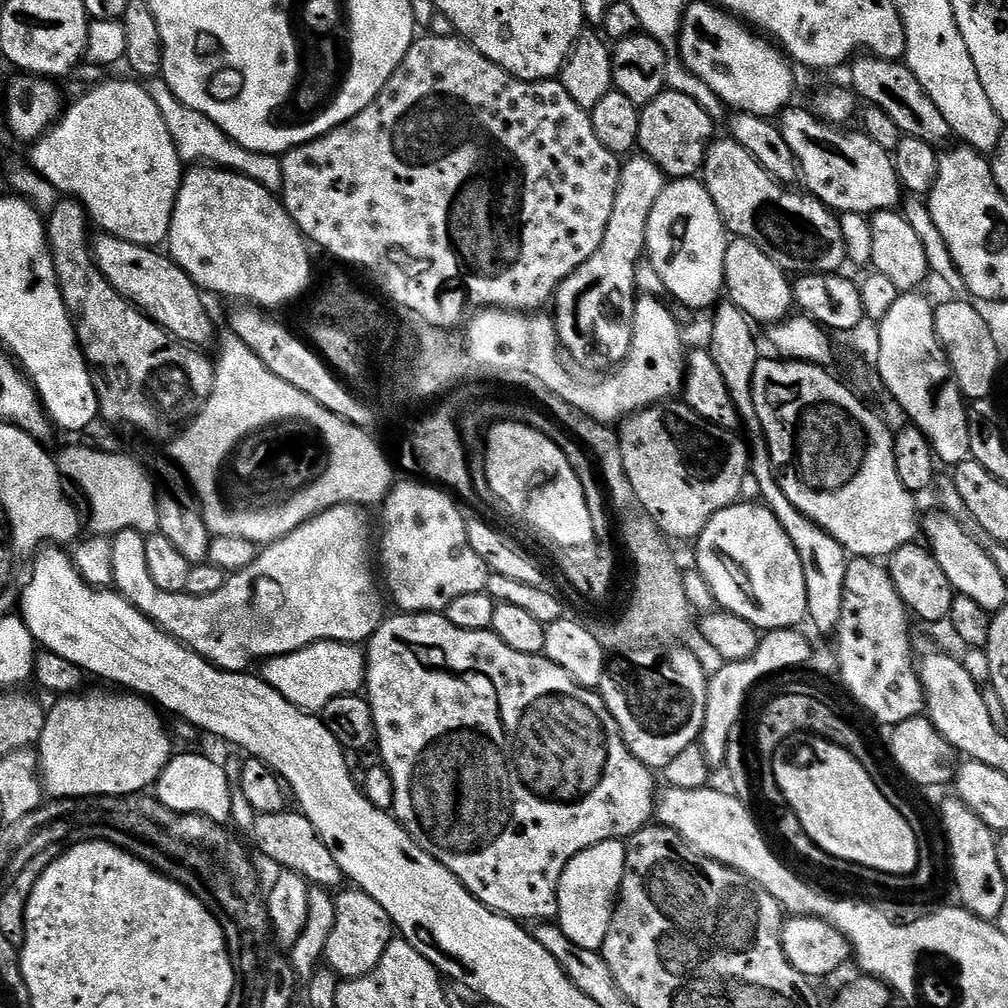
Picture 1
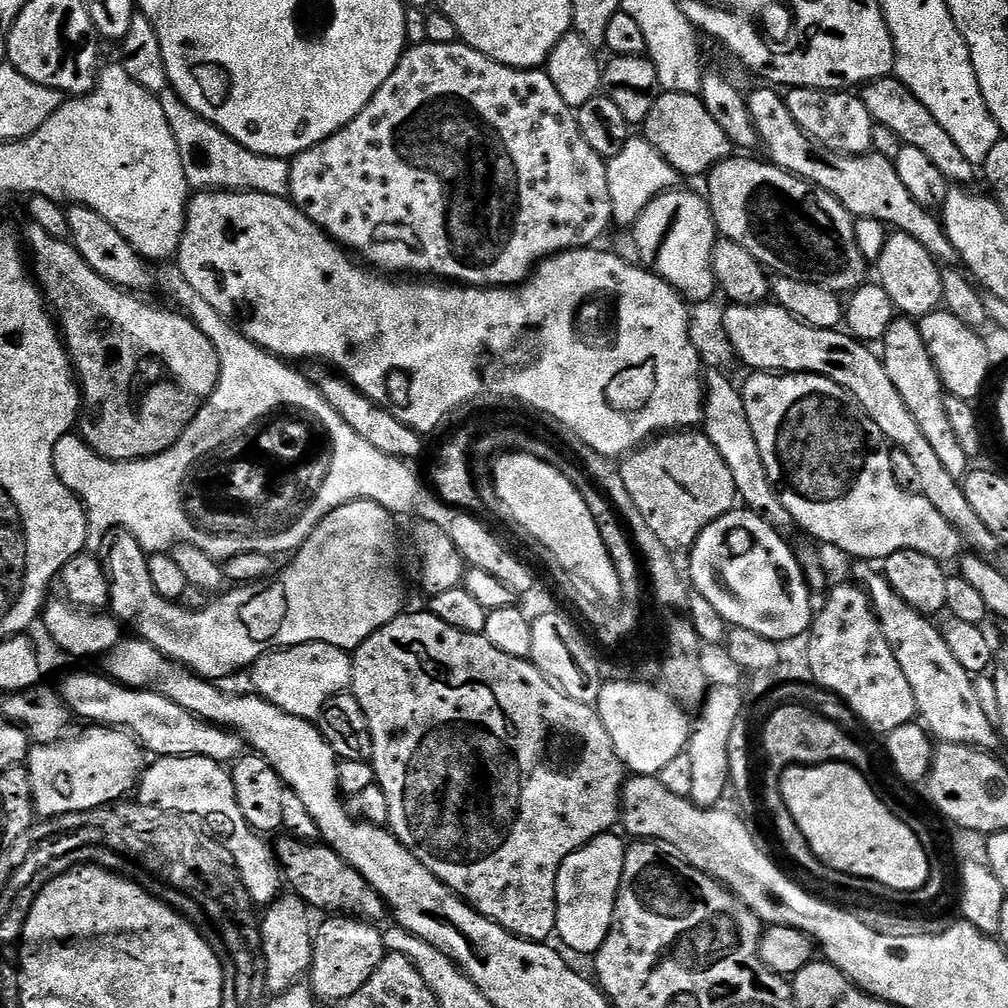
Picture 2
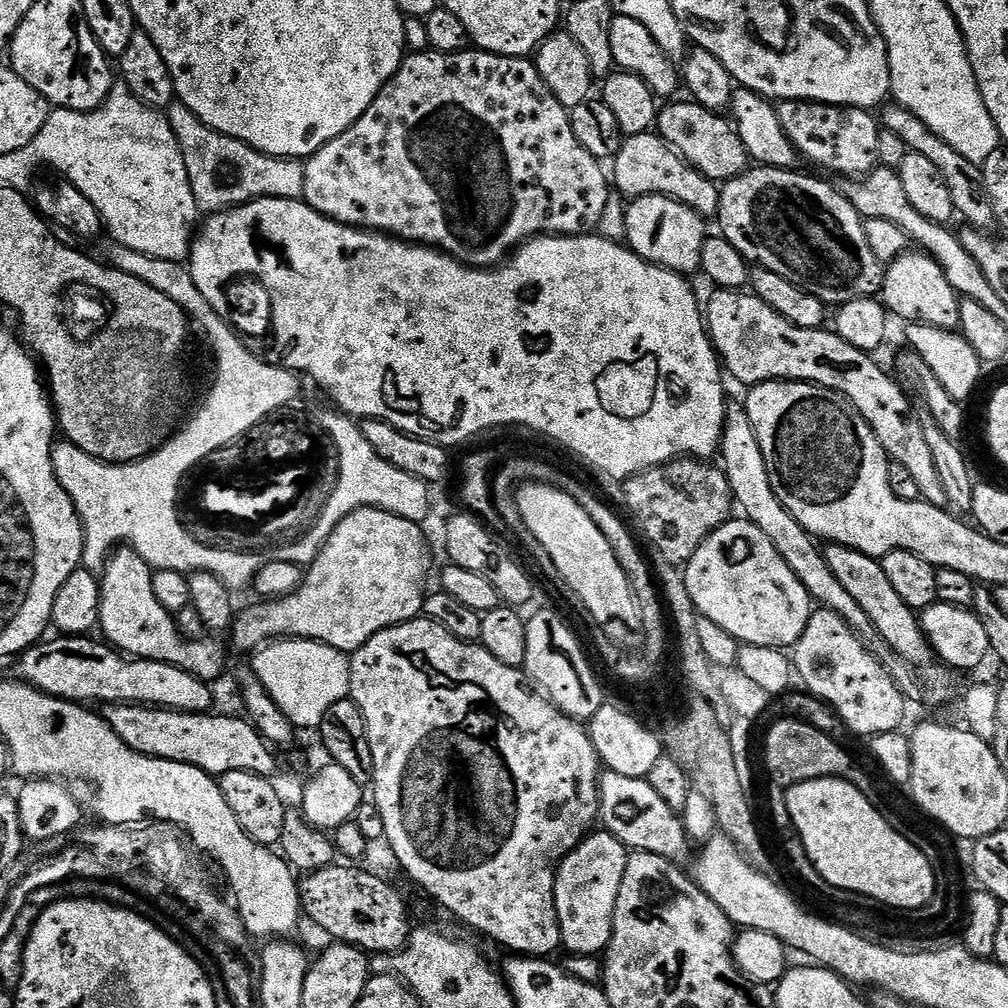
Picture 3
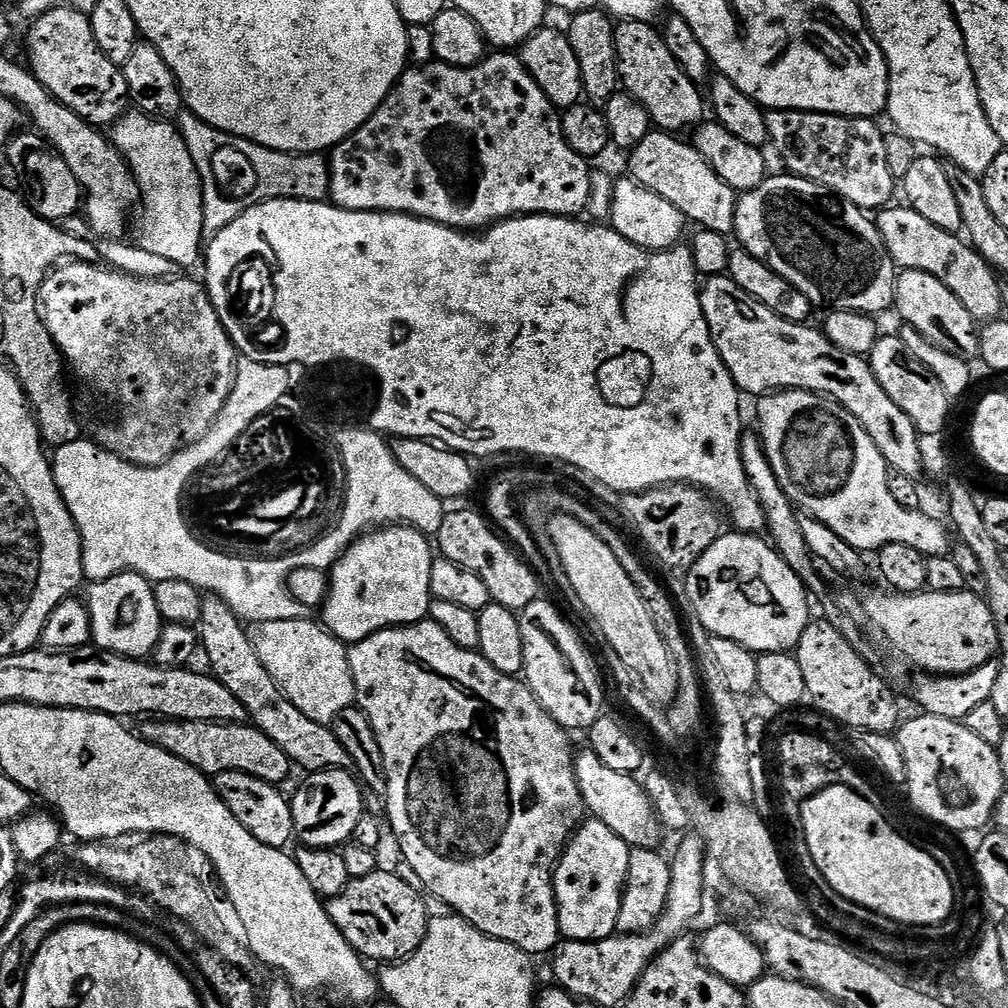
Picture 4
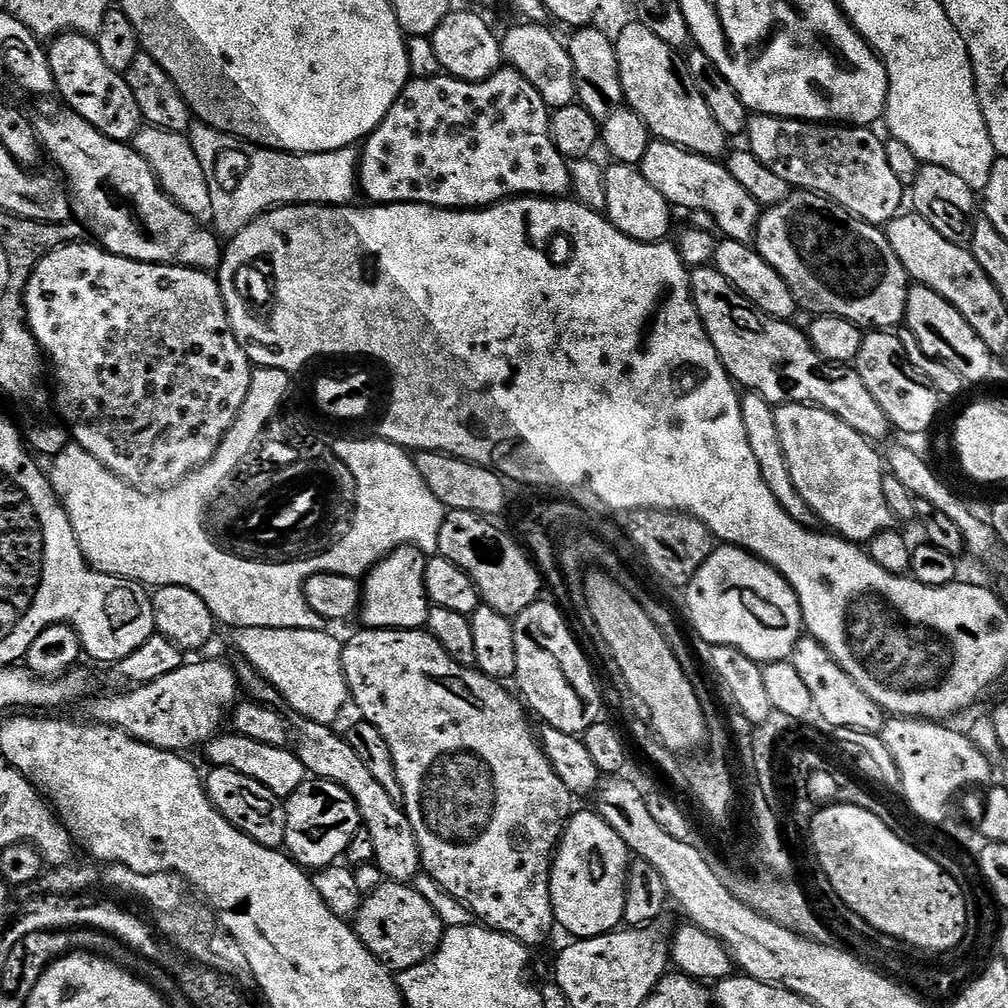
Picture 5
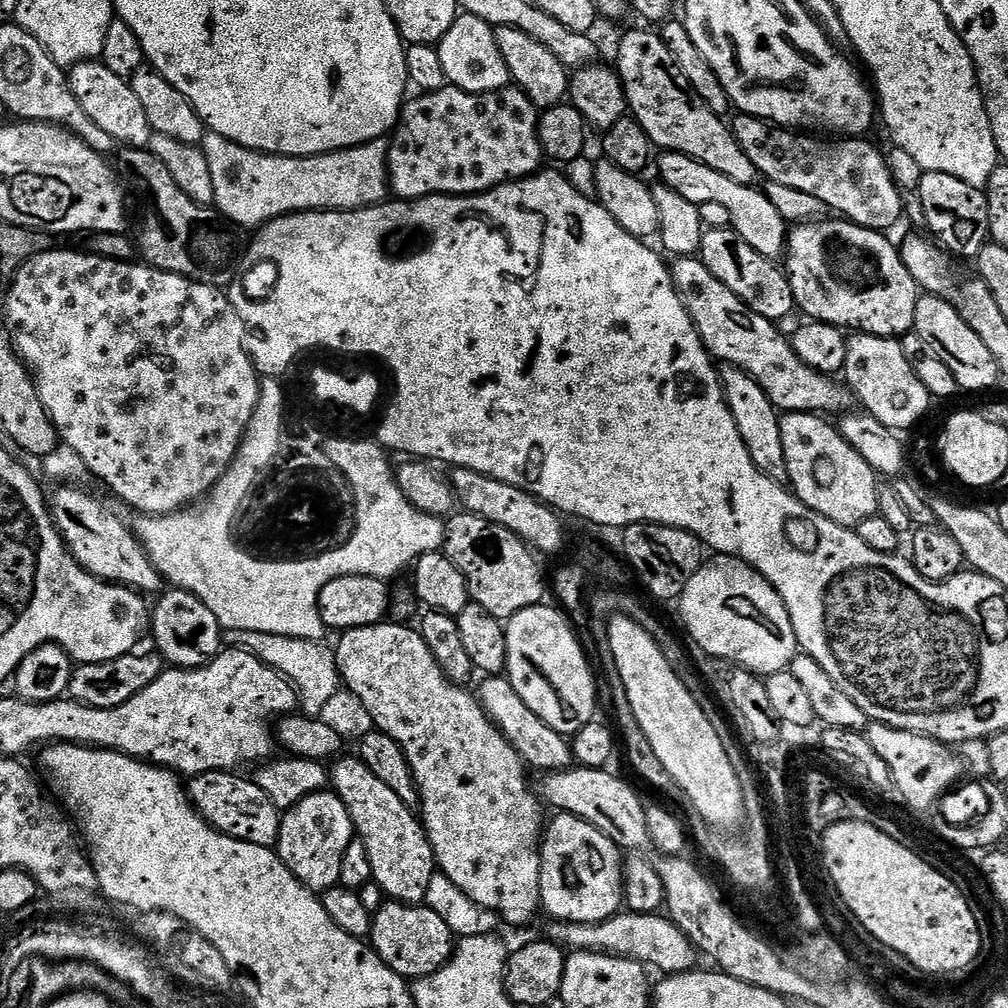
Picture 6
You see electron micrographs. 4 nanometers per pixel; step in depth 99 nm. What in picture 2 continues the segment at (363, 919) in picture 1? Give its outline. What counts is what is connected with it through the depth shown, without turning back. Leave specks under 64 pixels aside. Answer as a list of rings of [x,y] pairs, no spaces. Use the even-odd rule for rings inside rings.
[[[348,914],[329,915],[324,925],[317,927],[313,939],[313,960],[310,983],[319,1000],[343,1002],[358,992],[370,980],[370,975],[384,961],[388,951],[384,932],[371,923]]]

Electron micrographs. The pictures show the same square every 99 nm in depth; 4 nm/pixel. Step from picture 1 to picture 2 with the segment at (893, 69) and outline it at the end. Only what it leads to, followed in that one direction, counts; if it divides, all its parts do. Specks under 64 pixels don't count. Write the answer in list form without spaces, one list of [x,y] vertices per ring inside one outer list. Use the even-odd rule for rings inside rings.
[[[895,75],[883,76],[880,80],[863,85],[862,97],[875,123],[890,126],[890,130],[898,134],[901,145],[909,144],[922,150],[922,154],[926,154],[926,158],[930,158],[930,162],[934,162],[934,166],[938,166],[938,170],[942,170],[953,185],[971,185],[971,180],[978,176],[977,165],[968,161],[966,154],[958,150],[954,138],[950,138],[950,134],[938,126],[938,118],[934,118],[934,114],[930,114],[930,110],[926,110],[926,106],[922,106],[922,102],[918,102],[918,98],[914,98],[914,94],[910,94],[910,90]]]

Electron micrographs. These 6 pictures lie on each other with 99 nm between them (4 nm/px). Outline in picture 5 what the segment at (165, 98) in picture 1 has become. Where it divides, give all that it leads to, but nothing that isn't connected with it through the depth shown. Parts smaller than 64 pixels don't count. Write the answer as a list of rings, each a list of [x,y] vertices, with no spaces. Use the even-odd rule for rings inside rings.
[[[199,122],[193,123],[186,135],[194,154],[198,154],[202,174],[206,174],[212,207],[210,220],[221,237],[235,236],[249,222],[277,206],[348,206],[358,196],[360,153],[355,147],[314,154],[277,152],[275,148],[261,148],[259,144]]]

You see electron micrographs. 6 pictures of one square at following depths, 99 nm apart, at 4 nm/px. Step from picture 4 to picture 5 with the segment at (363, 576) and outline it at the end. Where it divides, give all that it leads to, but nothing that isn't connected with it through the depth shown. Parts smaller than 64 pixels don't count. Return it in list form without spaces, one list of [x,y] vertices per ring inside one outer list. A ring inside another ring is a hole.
[[[403,544],[379,560],[362,580],[362,603],[358,608],[364,628],[410,628],[420,630],[428,623],[430,601],[426,594],[428,560],[413,544]]]

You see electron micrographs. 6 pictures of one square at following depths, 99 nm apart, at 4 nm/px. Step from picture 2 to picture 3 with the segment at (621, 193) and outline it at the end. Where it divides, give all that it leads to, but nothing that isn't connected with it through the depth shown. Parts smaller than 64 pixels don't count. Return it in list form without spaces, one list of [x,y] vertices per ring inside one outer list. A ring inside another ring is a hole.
[[[655,131],[627,137],[611,161],[610,176],[614,181],[615,191],[617,188],[627,198],[680,194],[683,188],[700,188],[700,215],[711,218],[720,210],[720,188],[717,181],[706,178],[701,172],[691,168]]]

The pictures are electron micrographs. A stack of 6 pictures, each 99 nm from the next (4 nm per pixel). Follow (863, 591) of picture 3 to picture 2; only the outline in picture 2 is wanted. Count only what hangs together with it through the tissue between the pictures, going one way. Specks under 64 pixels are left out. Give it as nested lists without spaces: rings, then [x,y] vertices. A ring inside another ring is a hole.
[[[860,562],[855,565],[855,583],[863,588],[870,598],[872,609],[876,612],[878,622],[882,626],[882,634],[886,634],[886,642],[894,650],[898,658],[898,666],[902,666],[902,674],[906,674],[906,682],[910,682],[910,690],[914,690],[914,702],[918,720],[928,729],[929,736],[940,744],[969,744],[981,750],[996,750],[1002,744],[997,725],[993,717],[986,714],[982,702],[978,702],[978,690],[973,673],[967,672],[954,658],[950,646],[946,646],[946,638],[939,627],[936,628],[929,617],[918,610],[906,606],[902,598],[886,582],[883,571],[876,572],[871,563]]]

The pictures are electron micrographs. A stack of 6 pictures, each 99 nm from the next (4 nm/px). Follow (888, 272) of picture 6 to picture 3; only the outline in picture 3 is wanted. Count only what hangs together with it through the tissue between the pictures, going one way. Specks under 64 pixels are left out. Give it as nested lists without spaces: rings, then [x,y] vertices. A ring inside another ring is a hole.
[[[749,167],[747,172],[720,188],[719,231],[753,265],[782,274],[799,288],[814,294],[825,306],[839,306],[856,299],[879,297],[884,287],[885,265],[874,258],[866,242],[865,219],[844,197],[843,191],[816,176],[803,176],[800,170]]]

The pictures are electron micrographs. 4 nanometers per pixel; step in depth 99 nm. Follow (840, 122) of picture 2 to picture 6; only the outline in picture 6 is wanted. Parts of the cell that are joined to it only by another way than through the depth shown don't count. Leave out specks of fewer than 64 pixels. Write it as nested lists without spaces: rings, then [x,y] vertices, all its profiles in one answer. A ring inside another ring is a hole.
[[[736,114],[731,117],[730,127],[732,135],[742,146],[746,158],[755,166],[761,177],[765,176],[768,184],[778,186],[790,186],[790,190],[802,190],[802,194],[810,194],[818,198],[833,213],[839,214],[852,223],[863,228],[876,231],[889,231],[888,228],[897,224],[902,214],[902,199],[892,175],[889,174],[887,159],[882,152],[866,138],[820,138],[815,140],[815,135],[805,134],[800,130],[789,130],[768,123],[767,120],[759,120],[753,116]]]

